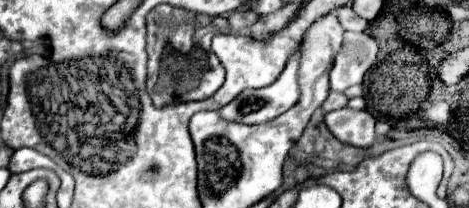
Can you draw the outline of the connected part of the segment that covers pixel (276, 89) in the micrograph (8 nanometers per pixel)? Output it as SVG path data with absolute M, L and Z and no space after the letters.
M299 46L297 52L287 60L285 70L281 72L281 76L279 76L273 84L269 84L269 86L265 86L265 88L259 88L259 90L245 90L245 92L241 92L233 102L229 102L225 108L219 110L221 118L233 120L233 122L241 122L241 124L263 124L263 122L273 120L273 118L277 118L279 114L287 112L291 106L297 104L297 100L299 100L299 96L301 96L299 80L297 80L299 66L301 66L301 46Z

